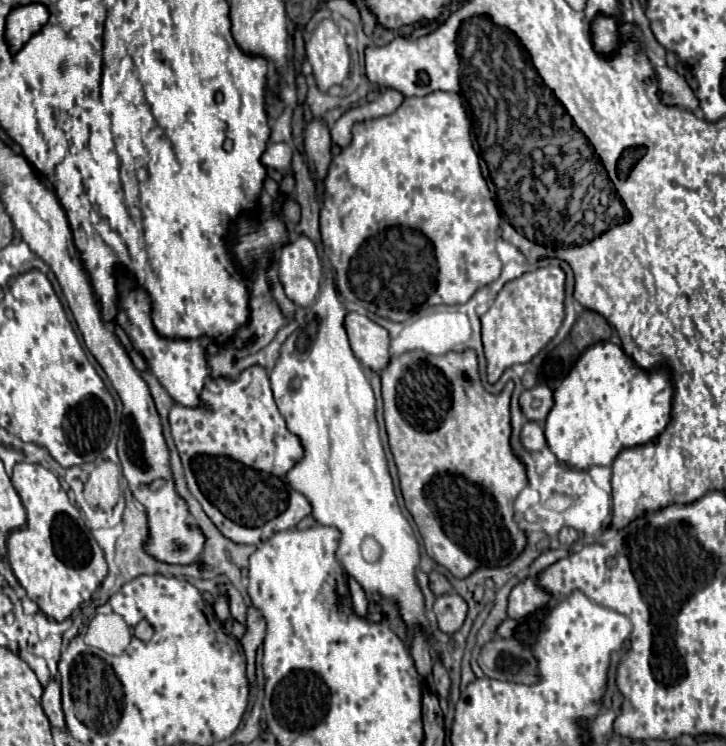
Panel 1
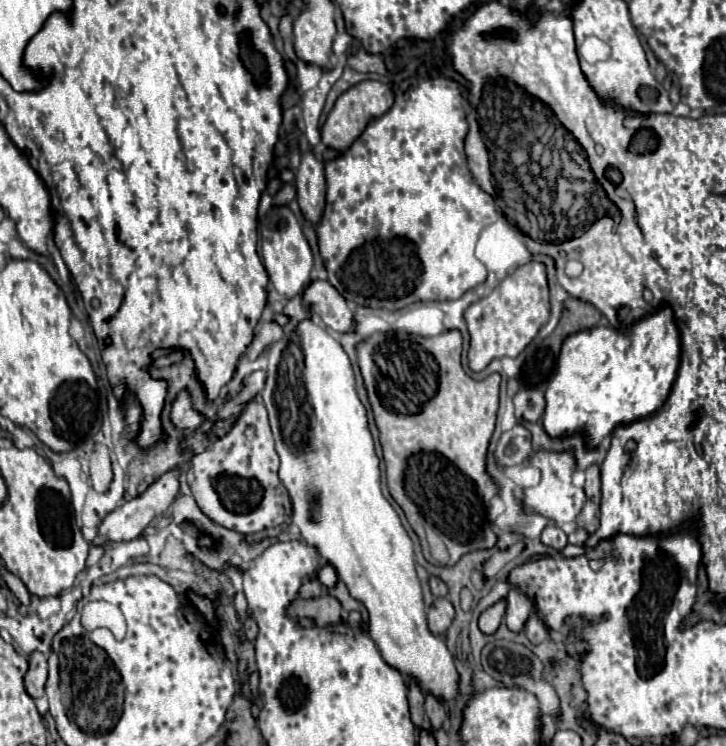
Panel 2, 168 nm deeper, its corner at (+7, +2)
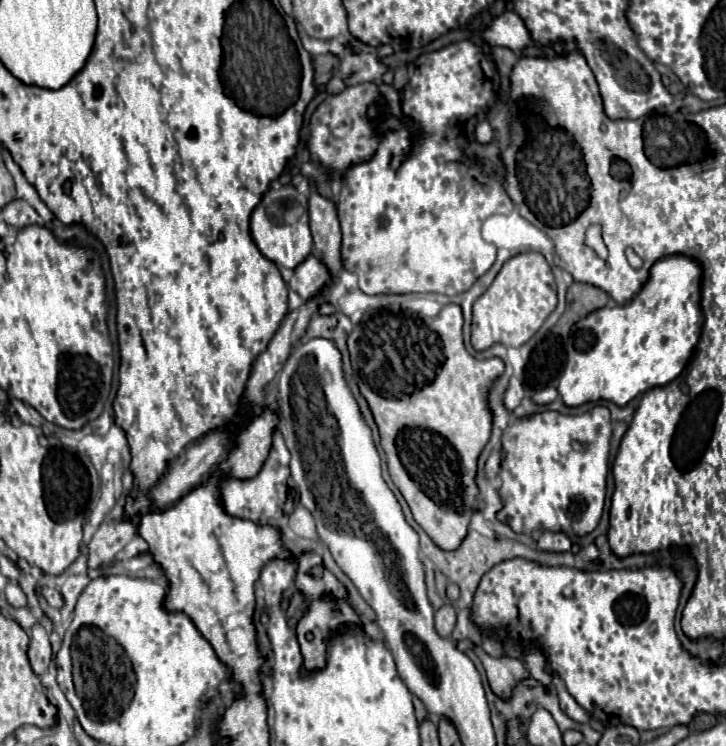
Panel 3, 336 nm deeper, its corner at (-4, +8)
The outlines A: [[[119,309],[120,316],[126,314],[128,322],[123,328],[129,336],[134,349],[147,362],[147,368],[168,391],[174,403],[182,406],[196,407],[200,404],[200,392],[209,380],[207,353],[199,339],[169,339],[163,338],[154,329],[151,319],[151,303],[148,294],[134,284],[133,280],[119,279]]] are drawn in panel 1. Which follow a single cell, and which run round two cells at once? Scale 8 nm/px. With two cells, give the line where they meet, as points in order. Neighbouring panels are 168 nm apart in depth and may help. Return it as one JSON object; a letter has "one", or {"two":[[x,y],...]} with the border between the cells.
{"A":"one"}

